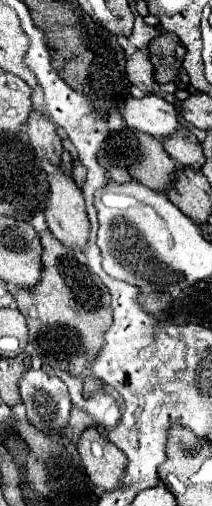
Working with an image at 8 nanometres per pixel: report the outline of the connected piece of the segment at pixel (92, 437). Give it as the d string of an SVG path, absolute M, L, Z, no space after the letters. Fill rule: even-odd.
M87 428L79 436L77 450L79 450L81 462L85 466L85 472L95 486L101 486L103 490L117 488L117 484L121 480L121 472L125 468L125 454L115 444L105 440L95 428ZM93 442L99 442L103 446L101 458L93 456L93 452L91 452Z

